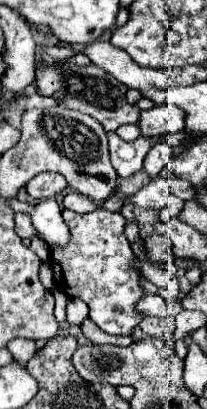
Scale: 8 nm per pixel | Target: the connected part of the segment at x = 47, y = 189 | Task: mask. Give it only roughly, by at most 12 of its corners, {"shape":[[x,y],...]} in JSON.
{"shape":[[55,172],[37,174],[27,182],[27,194],[47,200],[61,194],[67,180]]}

